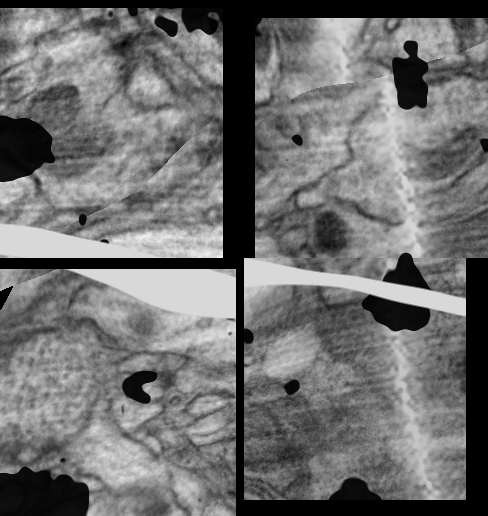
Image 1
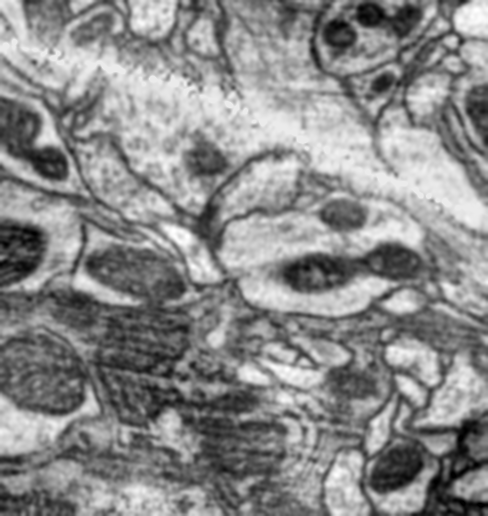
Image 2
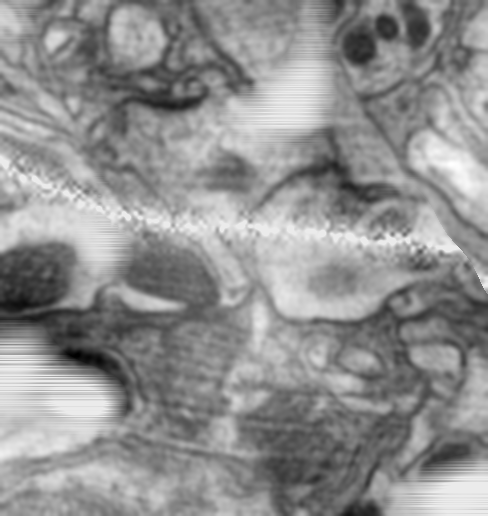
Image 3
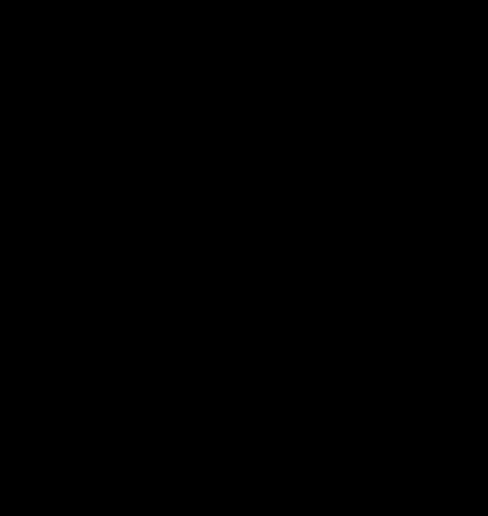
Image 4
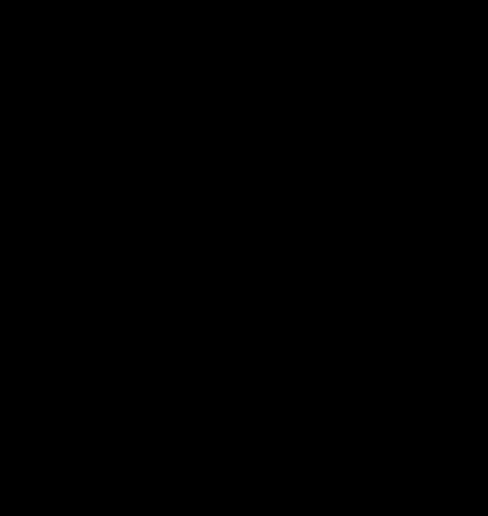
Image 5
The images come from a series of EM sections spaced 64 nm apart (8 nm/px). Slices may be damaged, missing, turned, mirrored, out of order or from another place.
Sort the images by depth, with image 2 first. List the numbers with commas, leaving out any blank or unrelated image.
2, 3, 1

